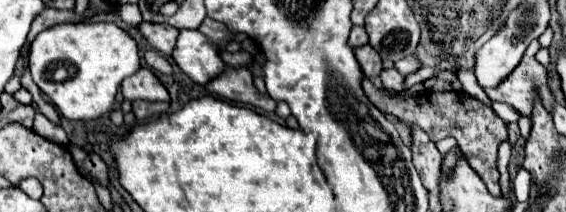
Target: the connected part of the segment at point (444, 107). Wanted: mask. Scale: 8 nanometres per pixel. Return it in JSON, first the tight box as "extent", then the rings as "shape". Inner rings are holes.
{"extent":[362,77,508,195],"shape":[[[366,77],[362,81],[362,87],[368,95],[368,99],[384,113],[392,115],[400,121],[406,121],[408,125],[416,125],[422,131],[428,133],[428,137],[436,143],[444,137],[454,137],[458,141],[458,147],[466,155],[470,167],[482,177],[488,191],[492,195],[500,195],[500,173],[498,173],[498,145],[508,139],[508,125],[484,103],[470,97],[462,91],[424,91],[418,97],[406,97],[402,99],[400,93],[384,93],[376,89]]]}

